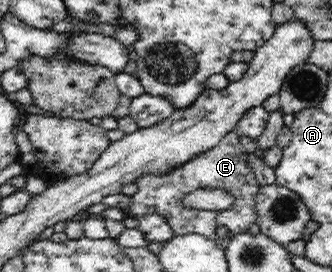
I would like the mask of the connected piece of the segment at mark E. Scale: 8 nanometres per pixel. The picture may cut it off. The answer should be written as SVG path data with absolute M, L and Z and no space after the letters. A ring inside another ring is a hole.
M233 130L226 134L221 142L187 162L185 166L172 170L170 173L162 175L143 175L136 180L138 190L132 195L132 201L128 208L127 216L138 219L145 214L159 213L164 216L169 226L177 236L184 234L202 234L213 239L217 246L224 249L235 234L241 234L249 230L249 226L256 222L255 196L259 190L259 184L253 170L247 165L246 153L241 147L238 130ZM197 188L222 188L230 192L235 197L234 205L229 210L197 210L185 209L181 205L181 198ZM223 226L227 228L225 237L217 235L217 228Z

